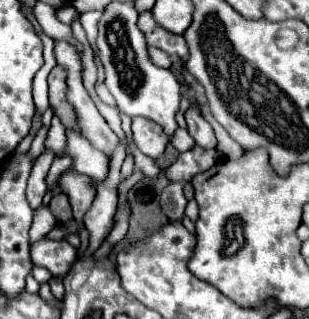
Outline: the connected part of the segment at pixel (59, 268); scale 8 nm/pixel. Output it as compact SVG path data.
M40 239L32 245L32 263L46 267L54 277L64 277L77 257L77 249L68 241Z

